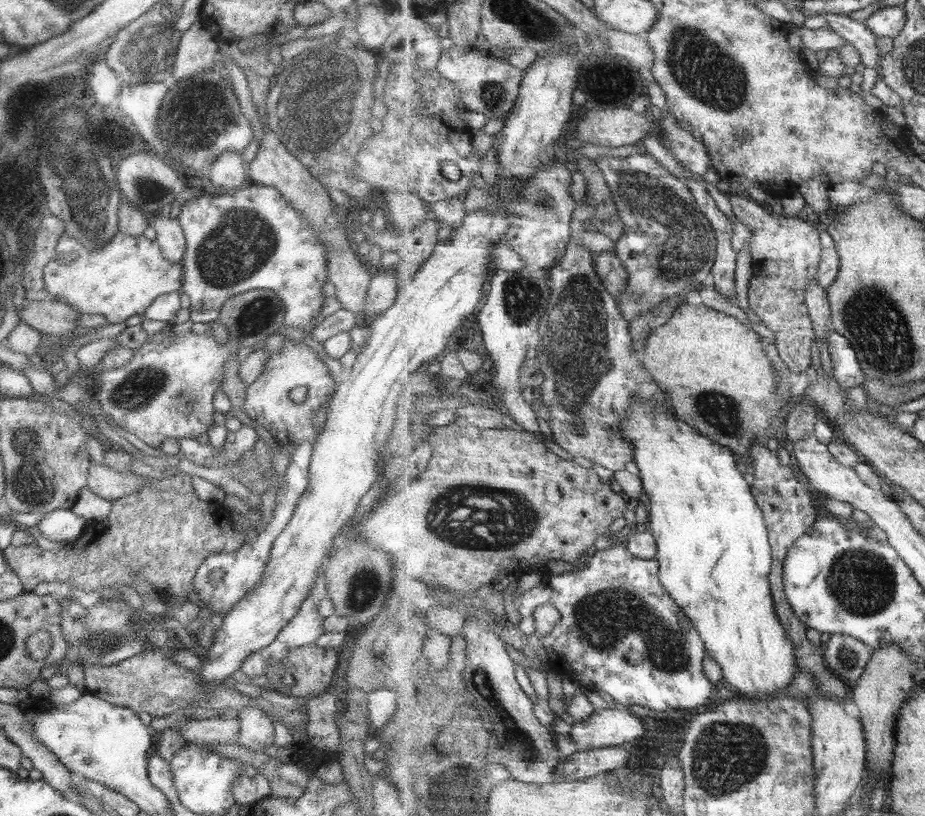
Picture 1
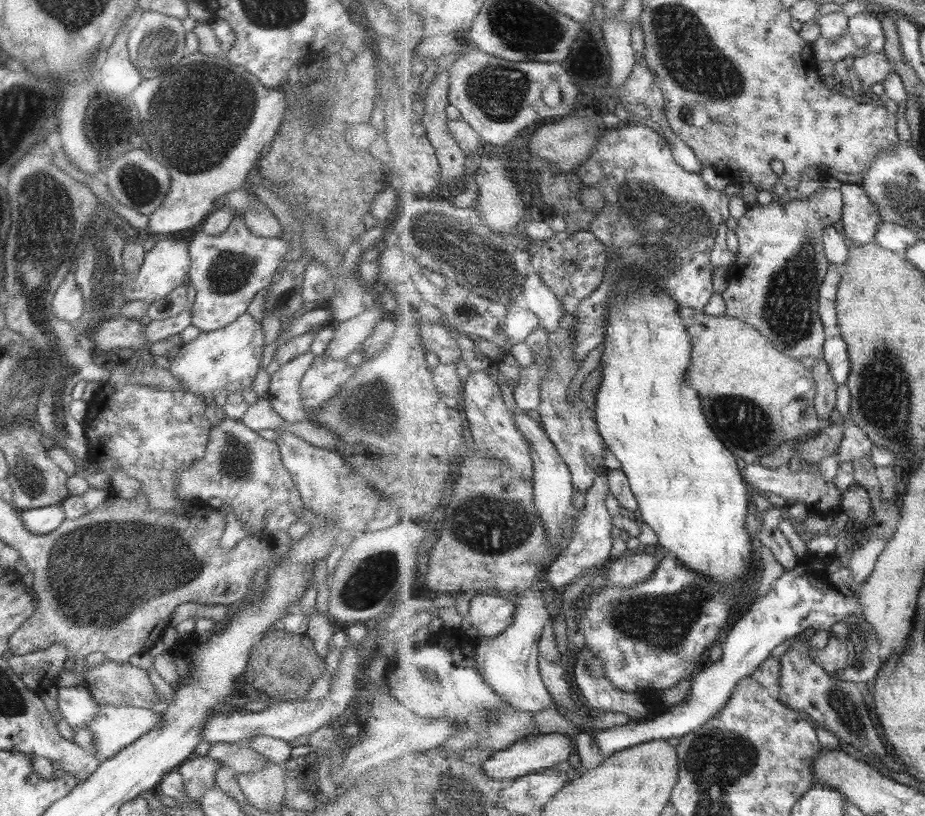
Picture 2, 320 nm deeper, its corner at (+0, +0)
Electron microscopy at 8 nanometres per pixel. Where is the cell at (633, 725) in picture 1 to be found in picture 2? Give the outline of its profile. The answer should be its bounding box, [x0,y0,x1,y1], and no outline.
[480,733,580,785]

